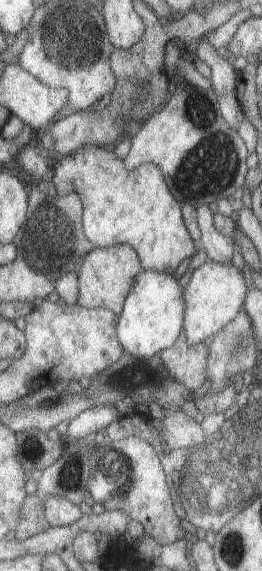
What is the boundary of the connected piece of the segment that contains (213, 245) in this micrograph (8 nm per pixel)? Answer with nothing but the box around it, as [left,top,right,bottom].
[196,206,234,262]

